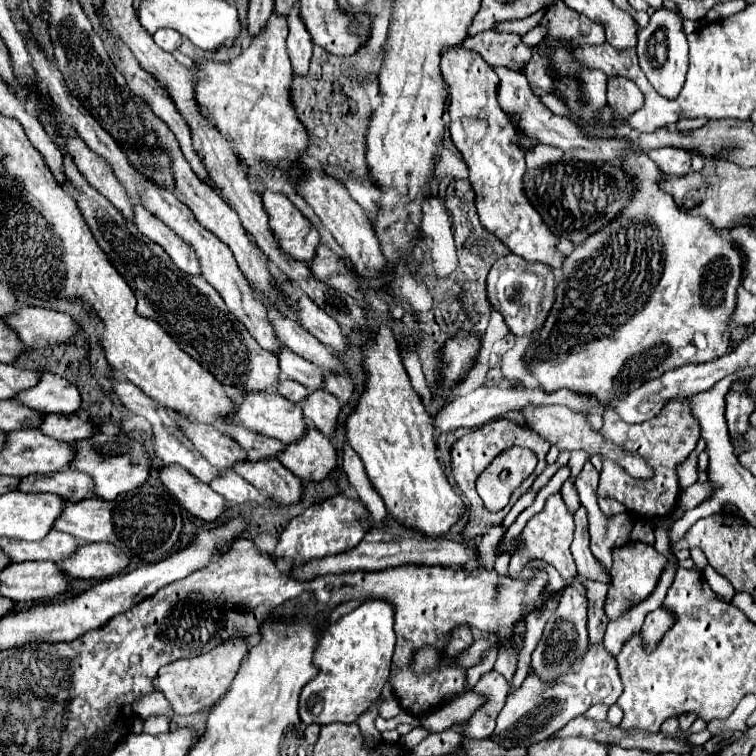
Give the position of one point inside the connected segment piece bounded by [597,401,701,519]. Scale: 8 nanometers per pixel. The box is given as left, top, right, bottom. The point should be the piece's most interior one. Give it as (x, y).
(665, 440)

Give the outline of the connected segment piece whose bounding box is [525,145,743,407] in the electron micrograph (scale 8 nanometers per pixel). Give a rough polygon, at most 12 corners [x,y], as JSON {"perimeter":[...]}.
{"perimeter":[[627,145],[525,353],[613,405],[737,345],[733,241]]}

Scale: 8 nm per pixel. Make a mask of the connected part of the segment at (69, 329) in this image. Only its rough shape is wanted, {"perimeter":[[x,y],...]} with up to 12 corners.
{"perimeter":[[21,307],[3,321],[27,349],[79,333],[69,315]]}

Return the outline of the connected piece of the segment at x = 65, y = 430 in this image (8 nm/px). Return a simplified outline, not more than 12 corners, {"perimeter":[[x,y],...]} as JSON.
{"perimeter":[[47,413],[37,431],[65,443],[93,433],[87,417]]}

